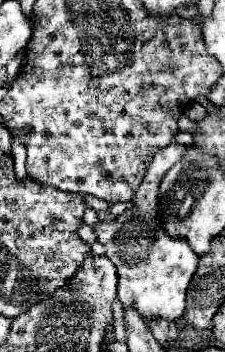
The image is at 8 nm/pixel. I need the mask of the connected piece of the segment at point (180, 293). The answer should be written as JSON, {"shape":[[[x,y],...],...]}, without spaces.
{"shape":[[[169,145],[157,151],[149,165],[143,183],[135,195],[137,209],[125,211],[115,223],[103,221],[97,225],[99,243],[105,245],[107,257],[117,267],[117,297],[123,307],[133,307],[145,319],[167,319],[177,321],[185,313],[185,293],[189,281],[197,269],[199,257],[191,251],[185,239],[171,239],[163,231],[163,221],[157,215],[157,191],[161,177],[183,157],[185,145]]]}

